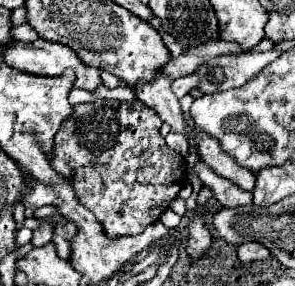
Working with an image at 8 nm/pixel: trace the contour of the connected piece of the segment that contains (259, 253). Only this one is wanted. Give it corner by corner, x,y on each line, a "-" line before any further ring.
244,243
238,247
238,259
242,263
250,263
250,261
264,261
270,257
270,251
262,245
262,243

